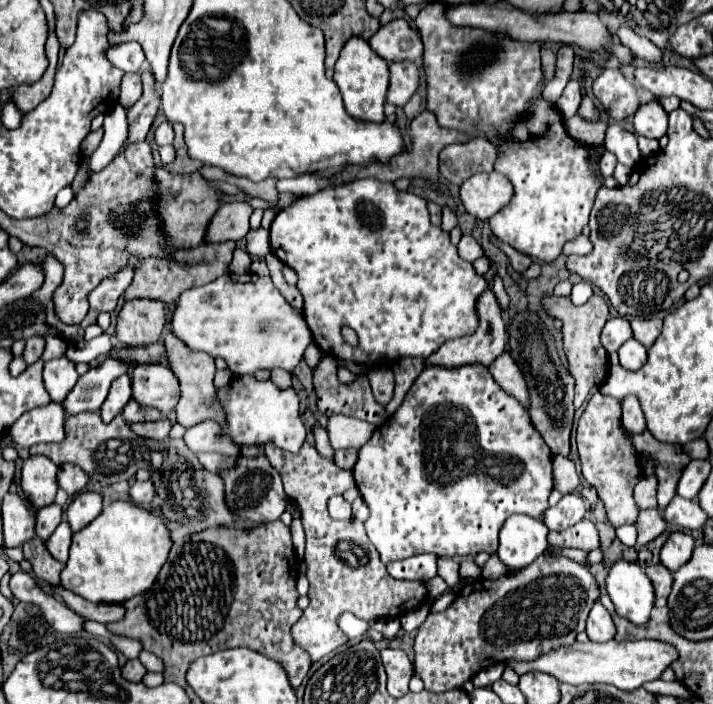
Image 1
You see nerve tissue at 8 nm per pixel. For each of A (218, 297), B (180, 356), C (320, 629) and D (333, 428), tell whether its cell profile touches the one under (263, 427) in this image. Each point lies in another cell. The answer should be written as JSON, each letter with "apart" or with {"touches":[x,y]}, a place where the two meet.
{"A":{"touches":[246,374]},"B":{"touches":[221,407]},"C":{"touches":[282,449]},"D":"apart"}

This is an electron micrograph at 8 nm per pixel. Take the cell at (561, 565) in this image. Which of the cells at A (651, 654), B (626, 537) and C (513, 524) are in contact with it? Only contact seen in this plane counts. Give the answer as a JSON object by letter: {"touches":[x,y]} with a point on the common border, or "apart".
{"A":{"touches":[539,655]},"B":"apart","C":{"touches":[530,563]}}

